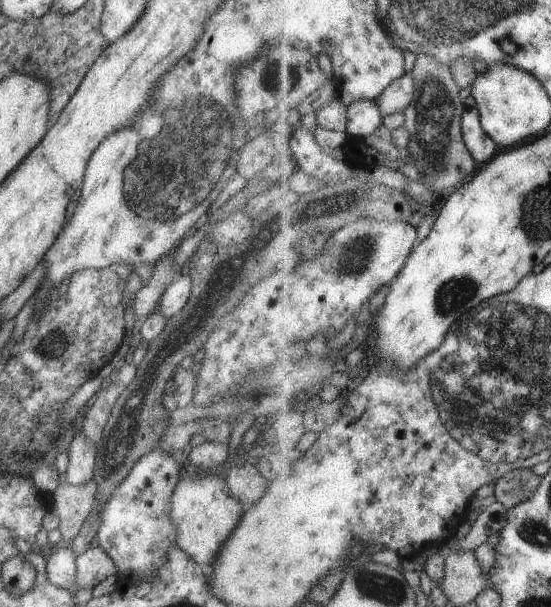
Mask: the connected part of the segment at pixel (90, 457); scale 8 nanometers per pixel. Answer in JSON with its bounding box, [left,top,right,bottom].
[62,433,96,484]

